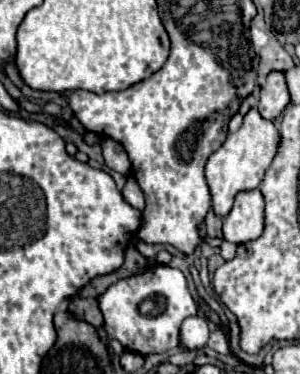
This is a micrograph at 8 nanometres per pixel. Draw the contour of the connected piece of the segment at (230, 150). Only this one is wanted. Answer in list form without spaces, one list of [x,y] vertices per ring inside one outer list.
[[[249,110],[249,114],[243,120],[243,126],[235,132],[229,134],[227,140],[221,144],[219,150],[215,150],[205,166],[205,178],[211,190],[211,202],[213,202],[213,212],[215,216],[227,216],[233,198],[237,192],[243,190],[255,190],[261,180],[265,170],[269,168],[279,144],[279,130],[273,122],[261,118],[257,110]]]

